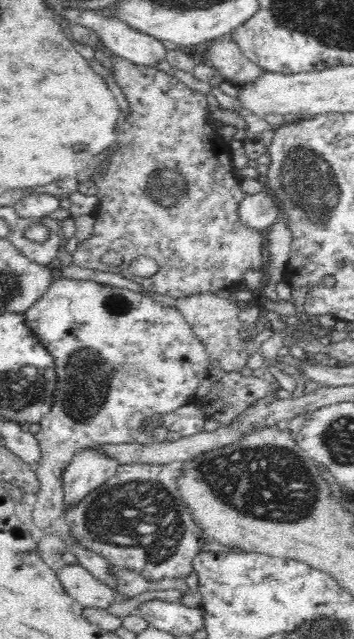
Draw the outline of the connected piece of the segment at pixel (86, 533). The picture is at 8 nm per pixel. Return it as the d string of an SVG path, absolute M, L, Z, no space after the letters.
M122 464L104 486L84 497L74 509L66 511L63 518L70 528L70 535L78 540L78 544L102 555L110 565L128 568L149 581L188 578L193 571L194 557L202 552L208 540L180 494L179 480L183 476L177 466Z

